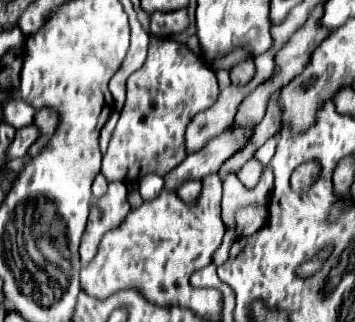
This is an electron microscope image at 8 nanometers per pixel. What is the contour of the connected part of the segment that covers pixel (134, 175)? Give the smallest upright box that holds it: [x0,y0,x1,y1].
[101,36,219,180]

